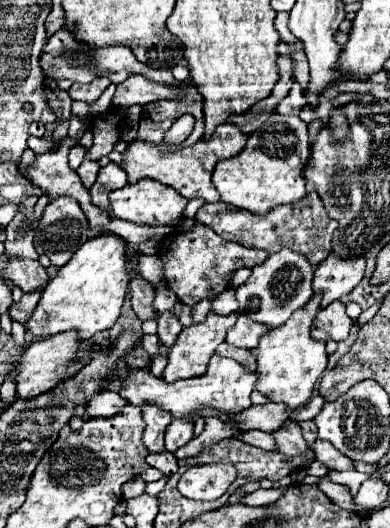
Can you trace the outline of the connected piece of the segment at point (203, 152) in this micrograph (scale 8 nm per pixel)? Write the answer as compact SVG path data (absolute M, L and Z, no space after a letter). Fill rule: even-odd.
M218 125L216 131L212 133L210 141L198 141L192 147L182 147L182 149L160 149L154 143L142 141L142 139L134 139L128 149L122 153L122 163L120 167L126 171L128 175L128 183L136 183L140 179L156 179L164 185L174 187L182 197L186 199L204 199L206 203L214 203L220 201L218 191L212 183L212 171L214 165L222 159L230 159L236 153L240 153L244 149L248 141L248 135L244 135L236 125Z

